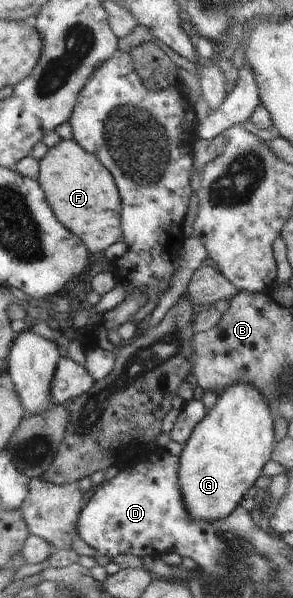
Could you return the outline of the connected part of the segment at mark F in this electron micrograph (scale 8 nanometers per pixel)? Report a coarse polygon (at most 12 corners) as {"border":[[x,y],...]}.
{"border":[[74,139],[39,160],[56,218],[90,257],[121,240],[110,171]]}

